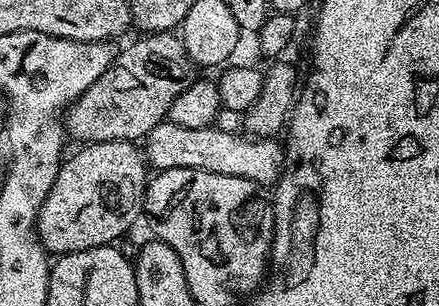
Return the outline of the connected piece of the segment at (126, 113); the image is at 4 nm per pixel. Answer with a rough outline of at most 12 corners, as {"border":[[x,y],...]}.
{"border":[[151,32],[64,112],[83,145],[141,141],[195,79],[181,35]]}

